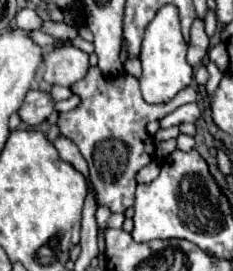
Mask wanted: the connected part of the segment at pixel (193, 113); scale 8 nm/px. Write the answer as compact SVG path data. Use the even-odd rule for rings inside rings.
M188 103L188 105L178 107L174 113L166 115L164 119L160 119L160 127L166 129L166 127L172 127L172 125L180 125L184 121L196 121L198 117L200 117L198 105L196 103Z

